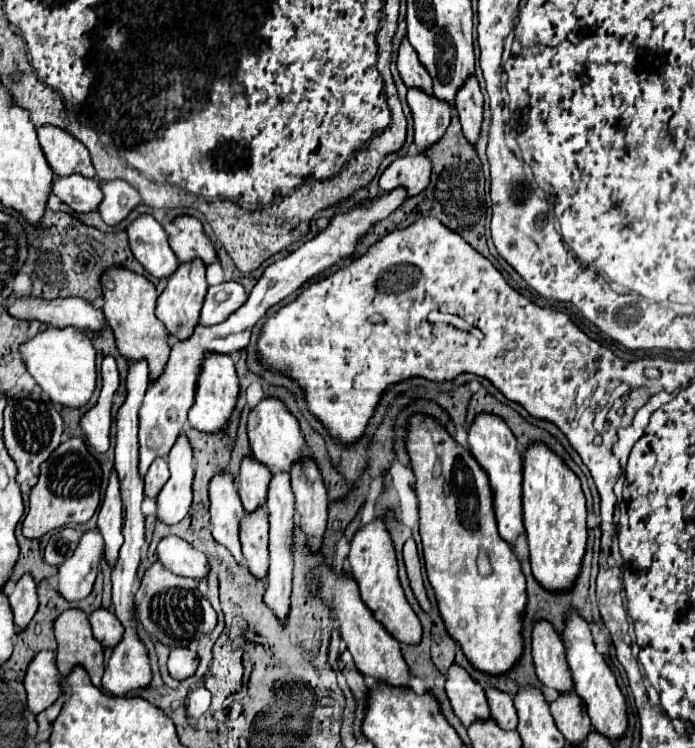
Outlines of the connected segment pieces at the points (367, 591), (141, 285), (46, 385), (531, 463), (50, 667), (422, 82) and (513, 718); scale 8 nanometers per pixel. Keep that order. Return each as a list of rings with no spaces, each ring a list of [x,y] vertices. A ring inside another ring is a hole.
[[[376,516],[376,518],[372,518],[370,524],[358,528],[358,532],[354,534],[354,538],[350,542],[348,564],[350,564],[350,570],[352,570],[358,586],[360,586],[362,600],[372,610],[376,620],[380,620],[384,624],[384,628],[398,642],[404,642],[404,644],[420,642],[422,626],[420,626],[420,620],[416,618],[412,606],[408,604],[404,588],[400,584],[396,550],[394,550],[394,542],[392,542],[392,536],[388,532],[384,518]]]
[[[110,266],[102,274],[102,298],[104,298],[104,316],[116,336],[116,344],[122,356],[128,360],[140,360],[146,358],[150,366],[150,380],[158,378],[162,374],[164,364],[170,354],[170,342],[166,334],[166,326],[156,318],[156,288],[154,284],[140,274],[134,274],[132,270],[126,270],[124,266]]]
[[[46,328],[22,344],[22,360],[38,386],[60,406],[82,406],[96,388],[96,352],[90,338],[76,328]]]
[[[530,442],[524,450],[524,528],[530,542],[534,578],[550,590],[566,590],[578,576],[586,550],[586,500],[578,476],[544,442]]]
[[[50,650],[38,652],[30,666],[26,668],[24,688],[28,694],[28,710],[38,714],[52,706],[62,694],[60,674],[54,664],[54,654]]]
[[[402,38],[402,42],[400,42],[396,66],[398,66],[398,72],[408,88],[418,86],[424,92],[432,94],[430,74],[426,74],[426,66],[422,66],[422,62],[418,62],[418,52],[410,46],[408,38]]]
[[[488,688],[486,698],[488,698],[488,704],[490,704],[492,718],[498,722],[498,726],[502,726],[504,730],[514,730],[516,724],[518,724],[518,712],[514,710],[512,696],[502,692],[502,690]]]

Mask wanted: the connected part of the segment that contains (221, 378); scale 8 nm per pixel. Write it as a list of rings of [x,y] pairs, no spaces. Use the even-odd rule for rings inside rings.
[[[206,354],[202,358],[202,366],[198,372],[198,390],[194,396],[194,408],[188,412],[188,426],[200,430],[200,432],[218,432],[226,426],[230,412],[236,404],[238,396],[238,376],[234,370],[234,362],[228,354]]]

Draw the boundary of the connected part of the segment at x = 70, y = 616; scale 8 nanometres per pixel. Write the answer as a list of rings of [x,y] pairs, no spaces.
[[[68,608],[54,620],[54,632],[58,640],[58,670],[62,676],[70,672],[72,666],[82,664],[92,682],[100,686],[104,674],[104,648],[92,636],[88,614],[80,608]]]

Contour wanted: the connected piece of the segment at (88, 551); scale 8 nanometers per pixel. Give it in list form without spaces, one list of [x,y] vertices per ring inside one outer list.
[[[98,528],[84,532],[74,554],[58,568],[58,592],[66,600],[86,598],[102,560],[102,534],[98,534]]]

